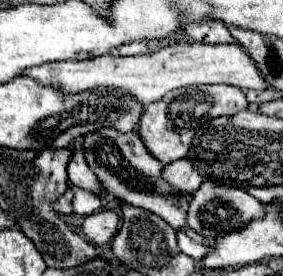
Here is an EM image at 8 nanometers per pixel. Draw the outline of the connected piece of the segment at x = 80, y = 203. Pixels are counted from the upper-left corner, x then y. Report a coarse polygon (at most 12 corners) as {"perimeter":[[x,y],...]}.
{"perimeter":[[80,186],[68,188],[74,194],[72,208],[76,214],[88,216],[98,212],[102,202],[90,190]]}

